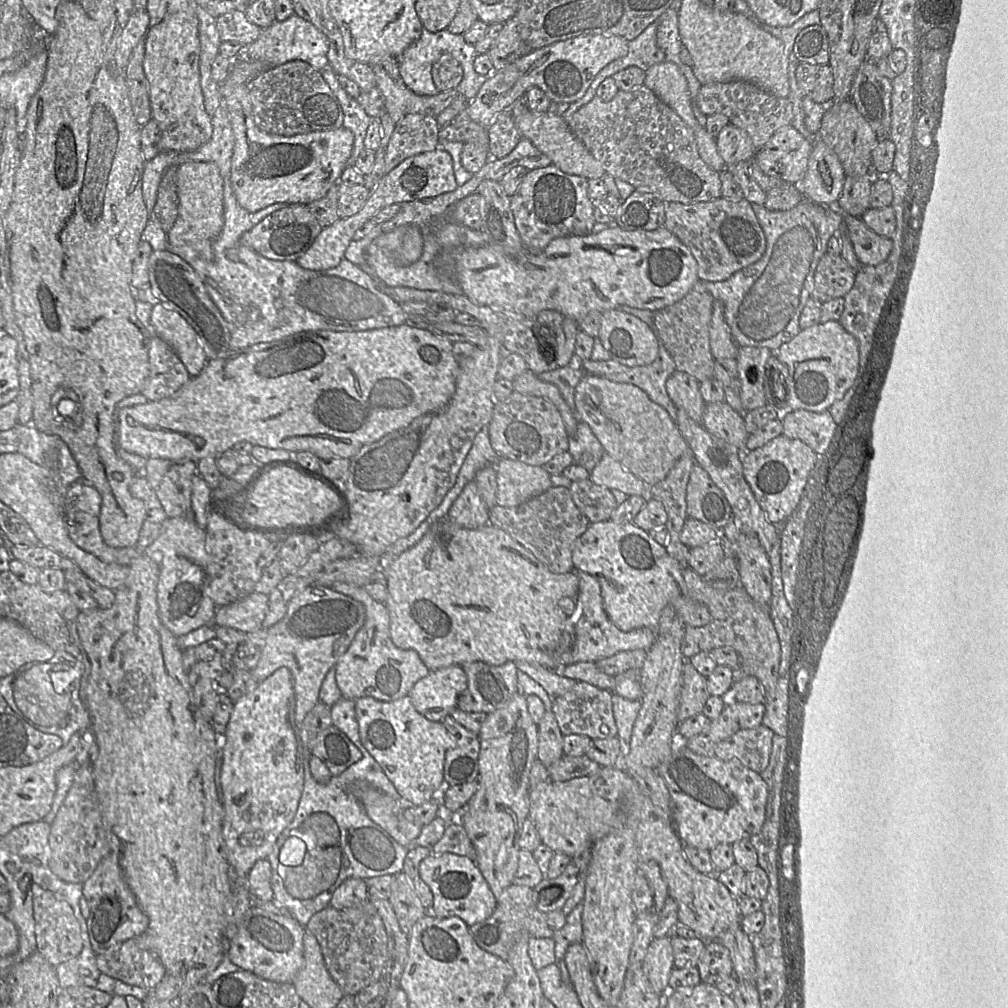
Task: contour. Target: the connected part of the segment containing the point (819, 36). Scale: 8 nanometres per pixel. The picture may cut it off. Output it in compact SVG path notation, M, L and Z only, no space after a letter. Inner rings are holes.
M815 24L801 30L794 41L791 55L799 63L828 64L830 47L825 29Z

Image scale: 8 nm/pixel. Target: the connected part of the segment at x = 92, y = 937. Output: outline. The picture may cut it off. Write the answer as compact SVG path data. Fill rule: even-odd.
M110 851L98 864L93 874L82 884L82 893L90 909L86 919L89 941L97 955L112 952L124 941L146 931L149 919L124 878L119 851Z

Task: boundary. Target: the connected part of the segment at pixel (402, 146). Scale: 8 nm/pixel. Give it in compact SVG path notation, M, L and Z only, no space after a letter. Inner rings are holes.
M413 113L401 118L395 125L385 151L385 173L407 158L436 150L439 131L436 117Z

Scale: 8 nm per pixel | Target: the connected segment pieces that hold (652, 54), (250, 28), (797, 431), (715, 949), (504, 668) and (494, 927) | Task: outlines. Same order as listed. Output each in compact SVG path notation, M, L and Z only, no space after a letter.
M659 18L636 38L629 41L625 56L610 62L596 75L583 97L572 102L565 110L557 112L567 121L580 107L593 99L598 86L607 77L611 77L630 66L637 66L646 71L655 64L664 61L665 53L656 43L658 25Z
M238 9L216 17L222 41L237 42L248 46L260 36L262 29L251 23L244 9Z
M798 409L780 415L778 419L783 423L783 435L800 439L818 456L826 453L837 428L837 423L827 410L814 412Z
M707 941L696 967L702 983L715 985L733 974L729 950L719 941Z
M484 662L462 665L467 676L467 688L458 697L456 708L464 712L492 713L504 707L518 692L515 662L493 666Z
M512 884L496 898L496 907L490 917L469 927L470 933L483 950L507 960L513 945L523 933L531 937L553 938L554 933L564 927L566 914L562 911L542 912L534 904L533 889Z

